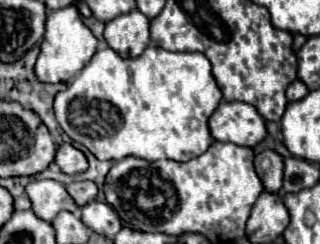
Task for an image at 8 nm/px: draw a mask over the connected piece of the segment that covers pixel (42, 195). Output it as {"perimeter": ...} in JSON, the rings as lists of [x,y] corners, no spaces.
{"perimeter":[[[52,179],[30,181],[26,195],[32,203],[32,211],[44,221],[52,221],[58,211],[76,211],[76,203],[70,199],[66,187]]]}

